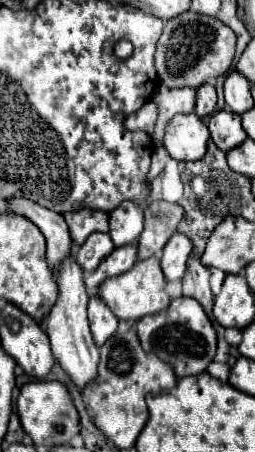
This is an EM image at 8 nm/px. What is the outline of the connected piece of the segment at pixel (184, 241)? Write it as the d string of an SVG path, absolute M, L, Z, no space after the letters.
M175 233L167 241L163 255L161 255L161 269L167 277L167 281L175 281L185 275L185 263L189 259L191 249L193 249L193 243L183 233Z

